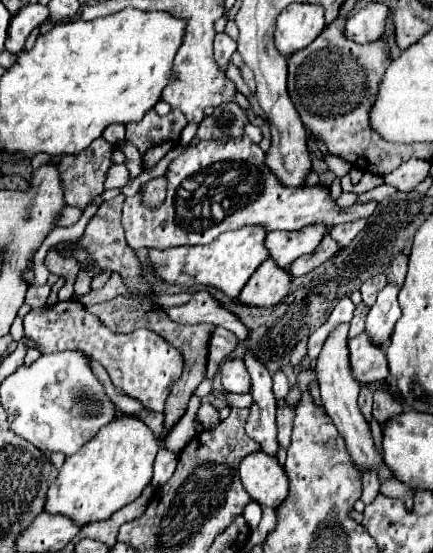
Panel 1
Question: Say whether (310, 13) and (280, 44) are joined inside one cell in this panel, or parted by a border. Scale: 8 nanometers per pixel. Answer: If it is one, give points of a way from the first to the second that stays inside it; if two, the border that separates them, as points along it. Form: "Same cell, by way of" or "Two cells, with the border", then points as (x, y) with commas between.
Same cell, by way of (300, 31)

